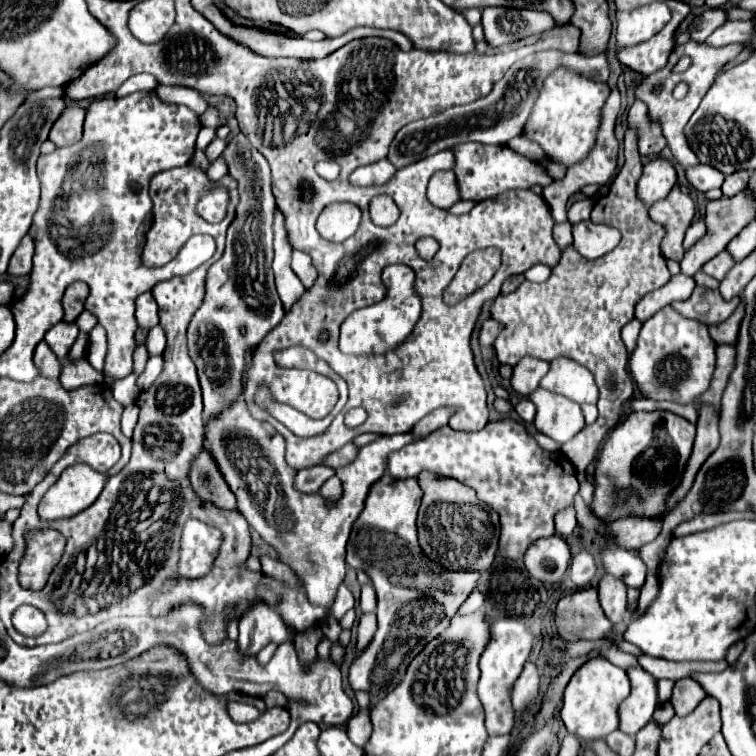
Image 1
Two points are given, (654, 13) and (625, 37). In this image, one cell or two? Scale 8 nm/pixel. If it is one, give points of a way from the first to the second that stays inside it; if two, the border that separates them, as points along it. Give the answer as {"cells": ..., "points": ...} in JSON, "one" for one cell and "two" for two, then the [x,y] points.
{"cells":"one","points":[[625,36]]}

